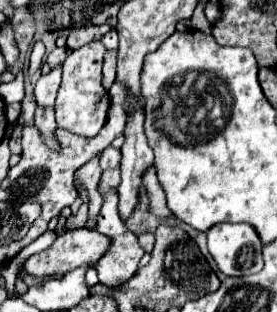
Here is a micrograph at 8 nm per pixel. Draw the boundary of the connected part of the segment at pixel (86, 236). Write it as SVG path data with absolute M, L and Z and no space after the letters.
M74 229L56 237L56 241L32 255L24 263L24 271L30 277L46 279L52 275L66 275L68 271L98 261L110 245L110 239L98 231Z

